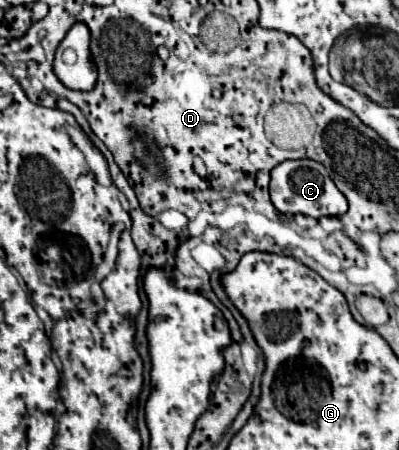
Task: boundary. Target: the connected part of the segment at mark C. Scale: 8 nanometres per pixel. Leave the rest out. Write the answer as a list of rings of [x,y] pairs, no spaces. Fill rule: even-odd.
[[[299,159],[299,161],[283,161],[271,171],[271,203],[281,213],[303,213],[309,217],[325,217],[325,215],[343,215],[347,211],[347,199],[345,195],[335,187],[333,179],[329,177],[327,169],[311,159]]]

